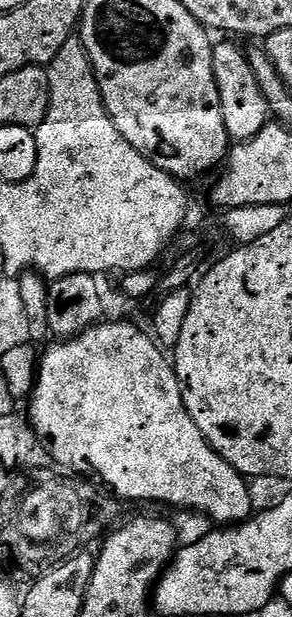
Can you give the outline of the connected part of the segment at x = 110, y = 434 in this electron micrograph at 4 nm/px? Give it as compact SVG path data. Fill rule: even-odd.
M109 321L92 325L87 331L83 331L77 337L58 340L57 345L50 347L46 353L42 352L37 366L36 385L28 402L29 411L27 418L33 426L36 436L43 442L49 441L49 449L53 452L53 457L61 465L70 465L73 469L81 469L85 461L114 489L112 492L118 498L126 497L129 501L162 501L165 505L178 505L181 509L194 509L197 513L206 513L211 520L217 521L221 527L236 527L254 516L253 497L249 494L250 482L242 474L237 472L231 463L223 460L214 449L203 439L203 431L195 427L195 419L187 411L183 403L183 391L179 387L177 372L173 369L172 360L163 352L160 345L148 332L145 333L137 325L132 325L129 321Z

